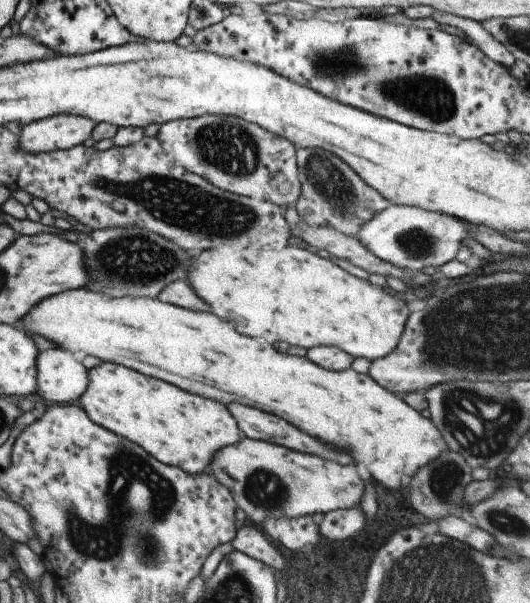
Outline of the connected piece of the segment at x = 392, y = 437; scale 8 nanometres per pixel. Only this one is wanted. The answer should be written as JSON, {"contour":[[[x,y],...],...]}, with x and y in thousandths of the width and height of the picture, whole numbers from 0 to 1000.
{"contour":[[[142,479],[77,496],[32,536],[43,549],[74,556],[132,587],[157,585],[175,589],[192,600],[236,605],[258,619],[323,635],[342,648],[357,648],[421,672],[455,668],[489,682],[515,685],[526,695],[545,698],[545,705],[583,718],[587,725],[647,745],[662,745],[666,761],[692,771],[700,794],[719,798],[742,811],[749,811],[757,794],[768,794],[787,774],[825,758],[828,748],[843,748],[832,721],[806,695],[794,695],[791,683],[779,682],[758,662],[749,662],[723,642],[711,642],[700,625],[677,622],[666,612],[640,619],[617,615],[575,592],[553,592],[542,585],[534,589],[511,572],[504,582],[500,566],[451,556],[425,532],[387,516],[357,516],[277,493],[202,493],[168,479]]]}

